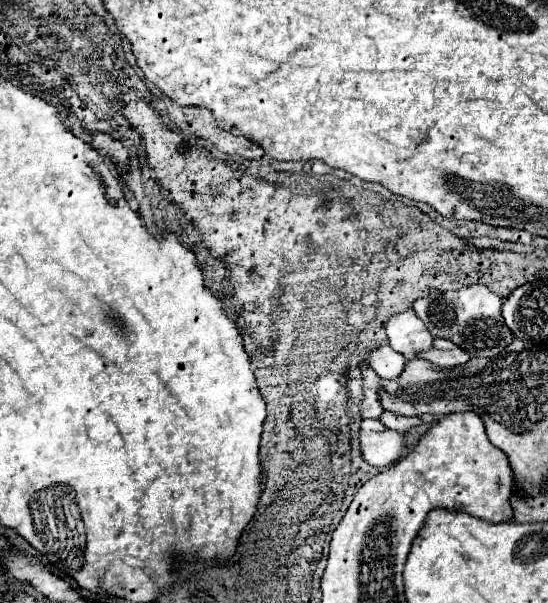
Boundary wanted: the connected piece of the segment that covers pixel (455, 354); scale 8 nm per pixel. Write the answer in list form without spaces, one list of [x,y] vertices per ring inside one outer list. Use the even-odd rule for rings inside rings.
[[[434,339],[432,347],[430,347],[428,351],[422,351],[418,357],[420,357],[420,359],[426,359],[426,361],[442,367],[442,369],[444,369],[444,367],[464,365],[464,363],[470,359],[470,355],[468,355],[464,349],[456,347],[456,345],[454,345],[452,341],[448,341],[448,339]]]

